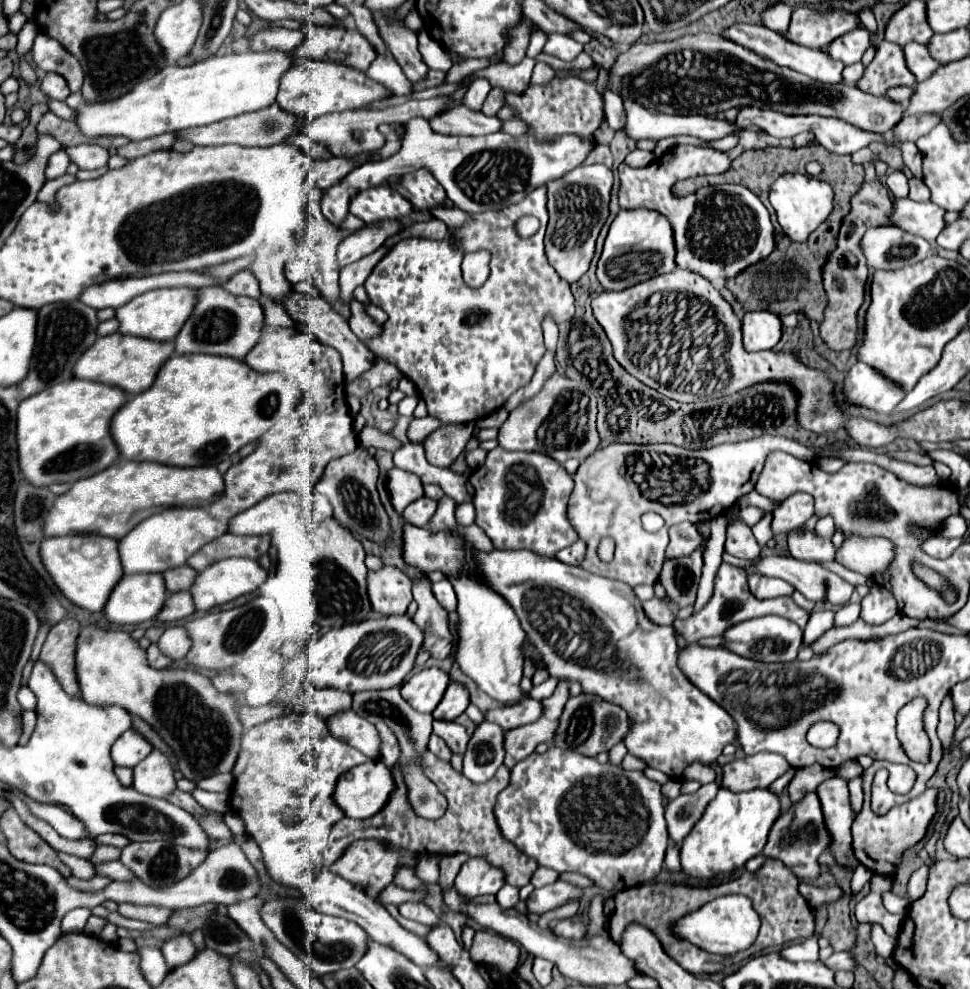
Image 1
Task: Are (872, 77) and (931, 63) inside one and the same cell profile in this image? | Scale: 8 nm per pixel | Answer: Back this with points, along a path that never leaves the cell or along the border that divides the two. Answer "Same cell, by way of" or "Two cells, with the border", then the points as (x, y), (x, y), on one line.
Two cells, with the border (903, 47), (904, 59), (906, 60), (907, 68), (909, 68), (909, 70), (915, 75), (915, 78), (918, 80), (918, 83)

